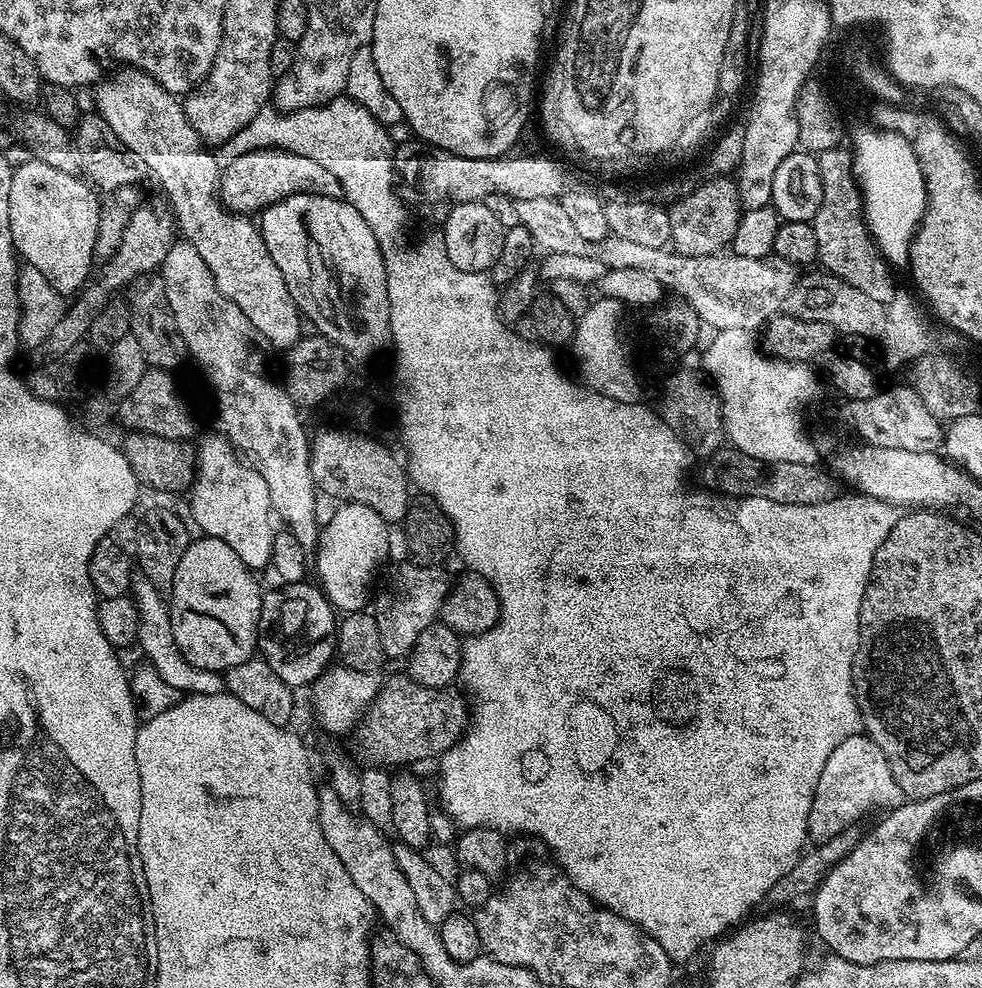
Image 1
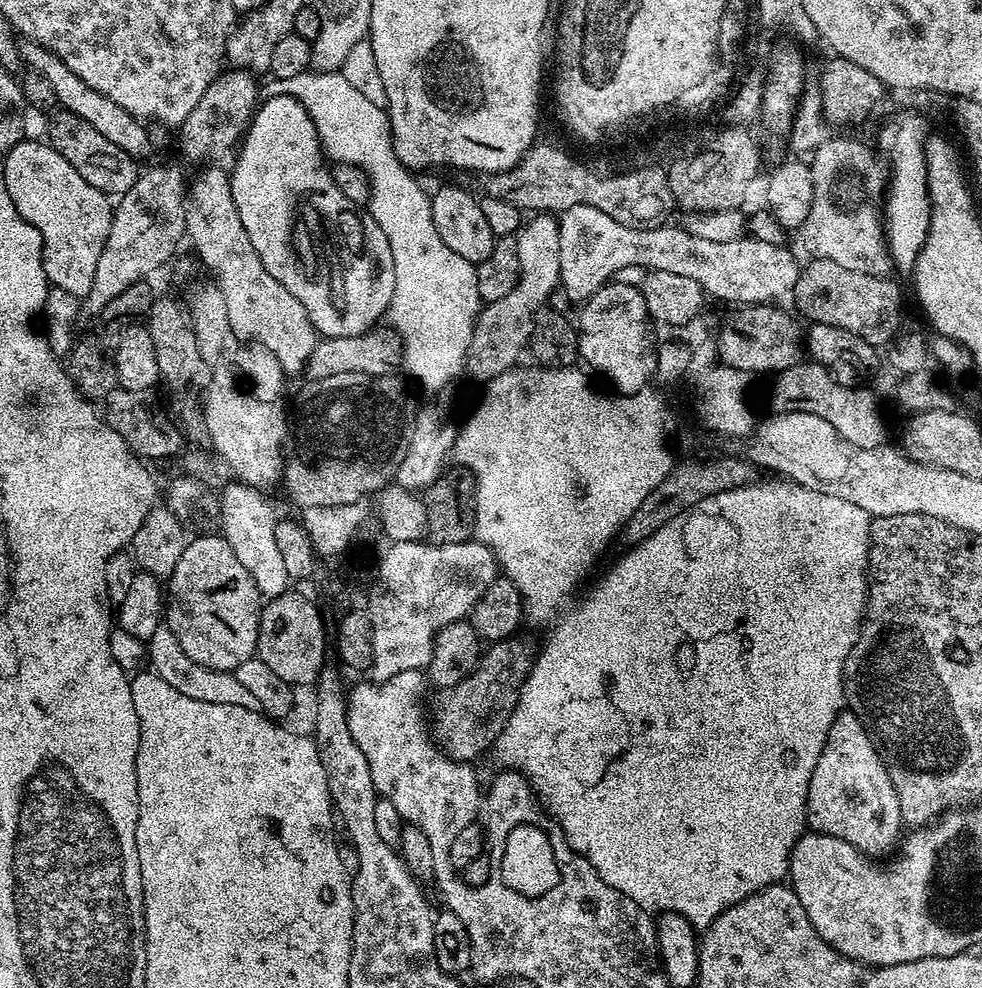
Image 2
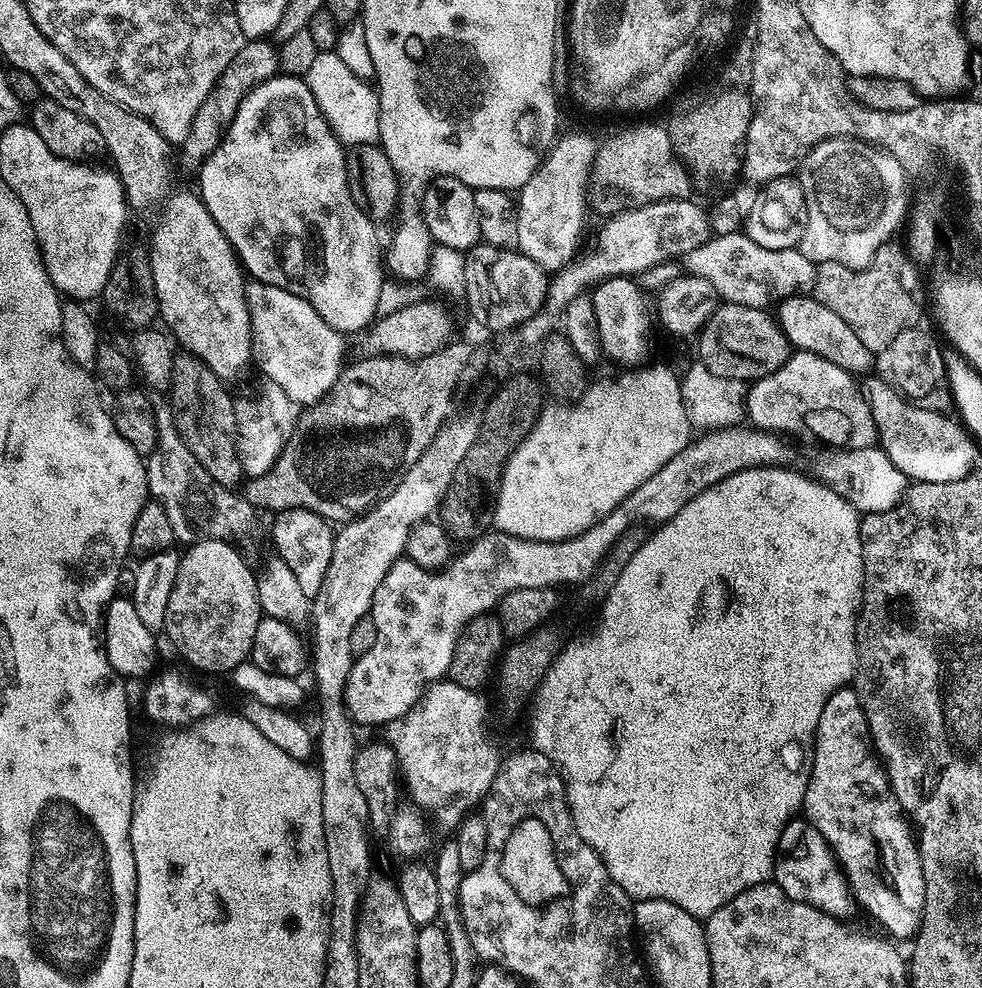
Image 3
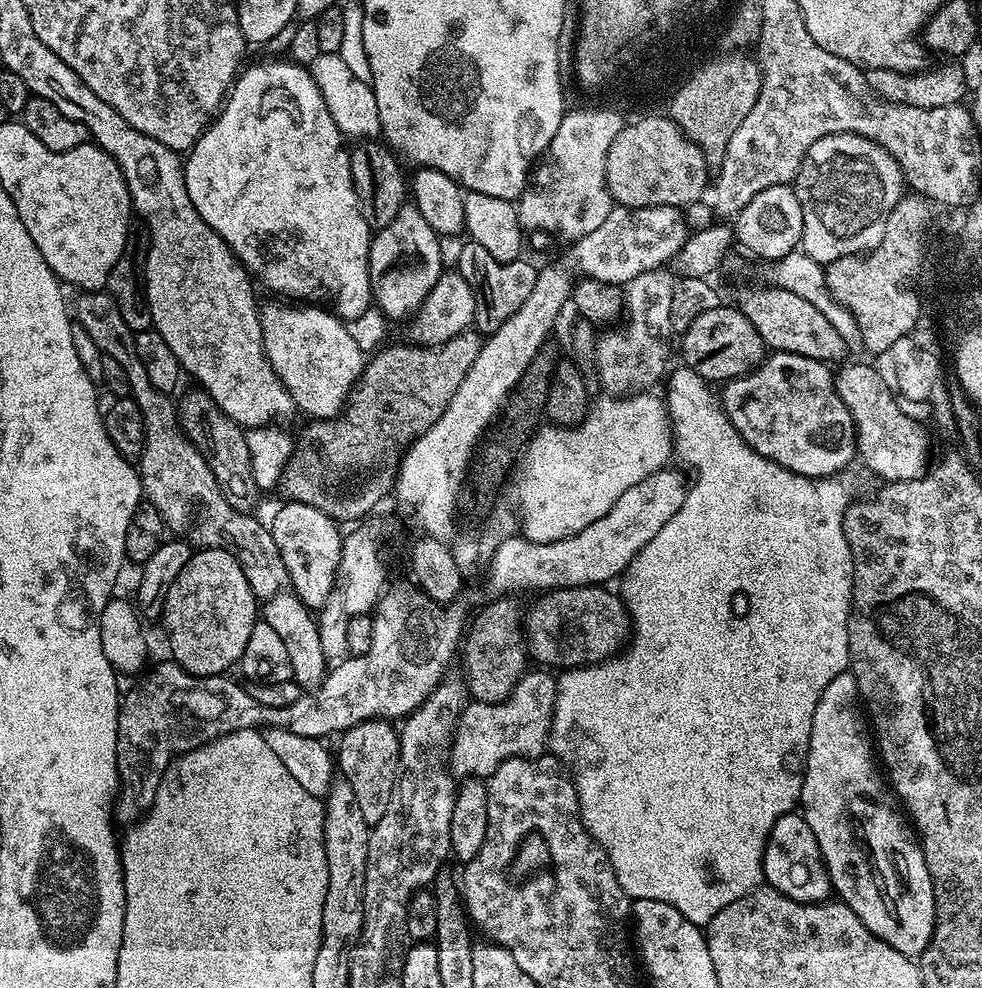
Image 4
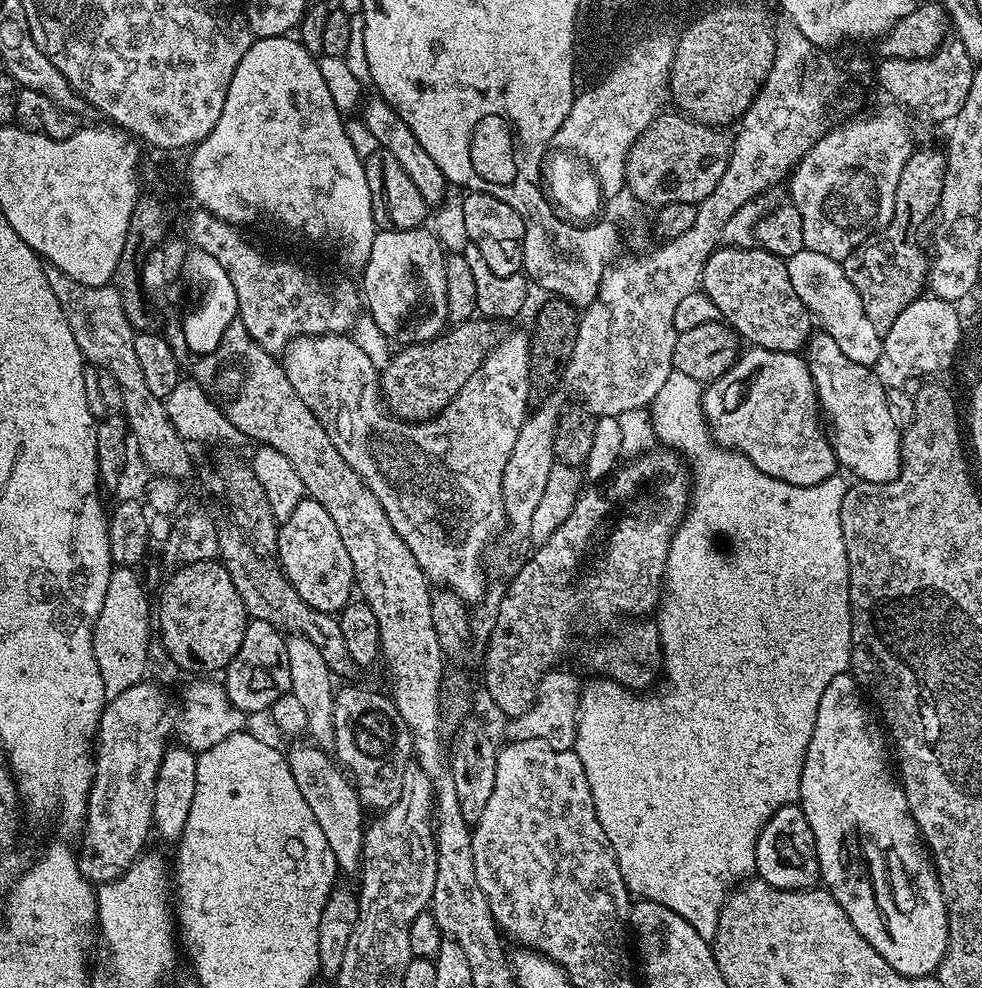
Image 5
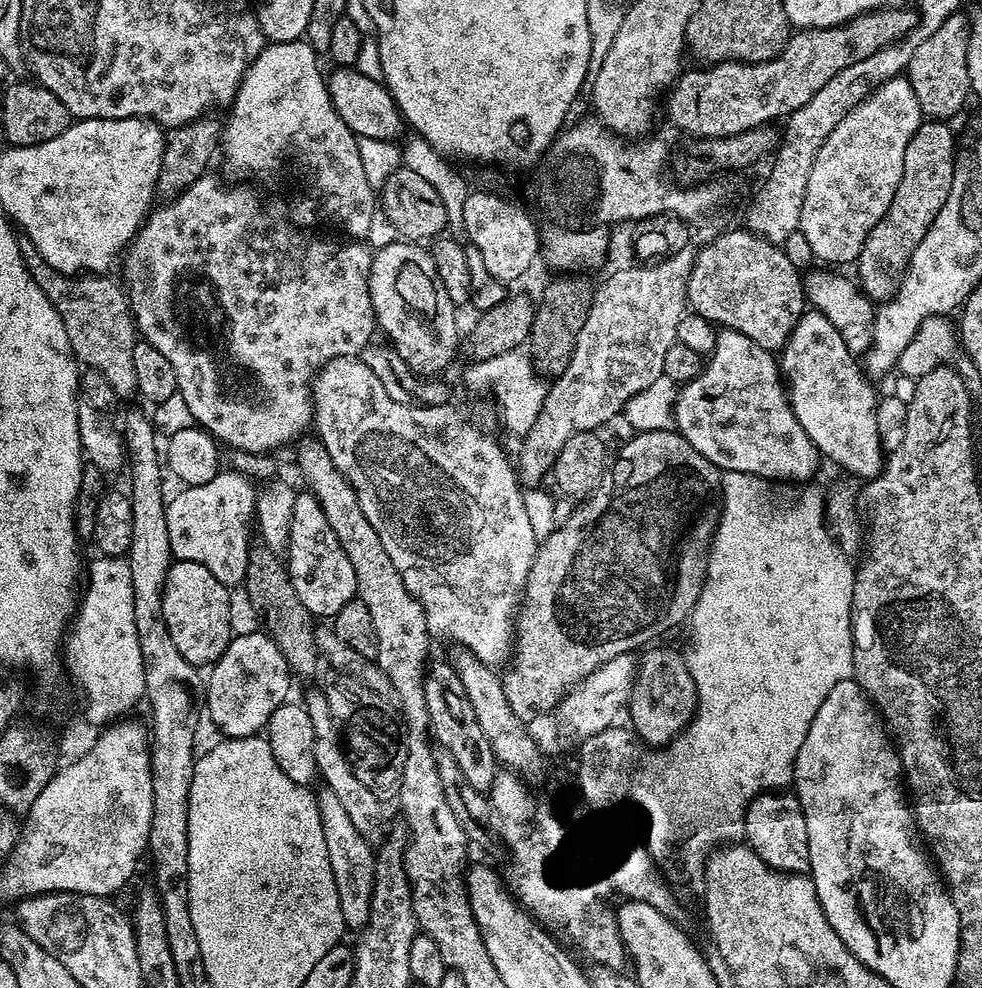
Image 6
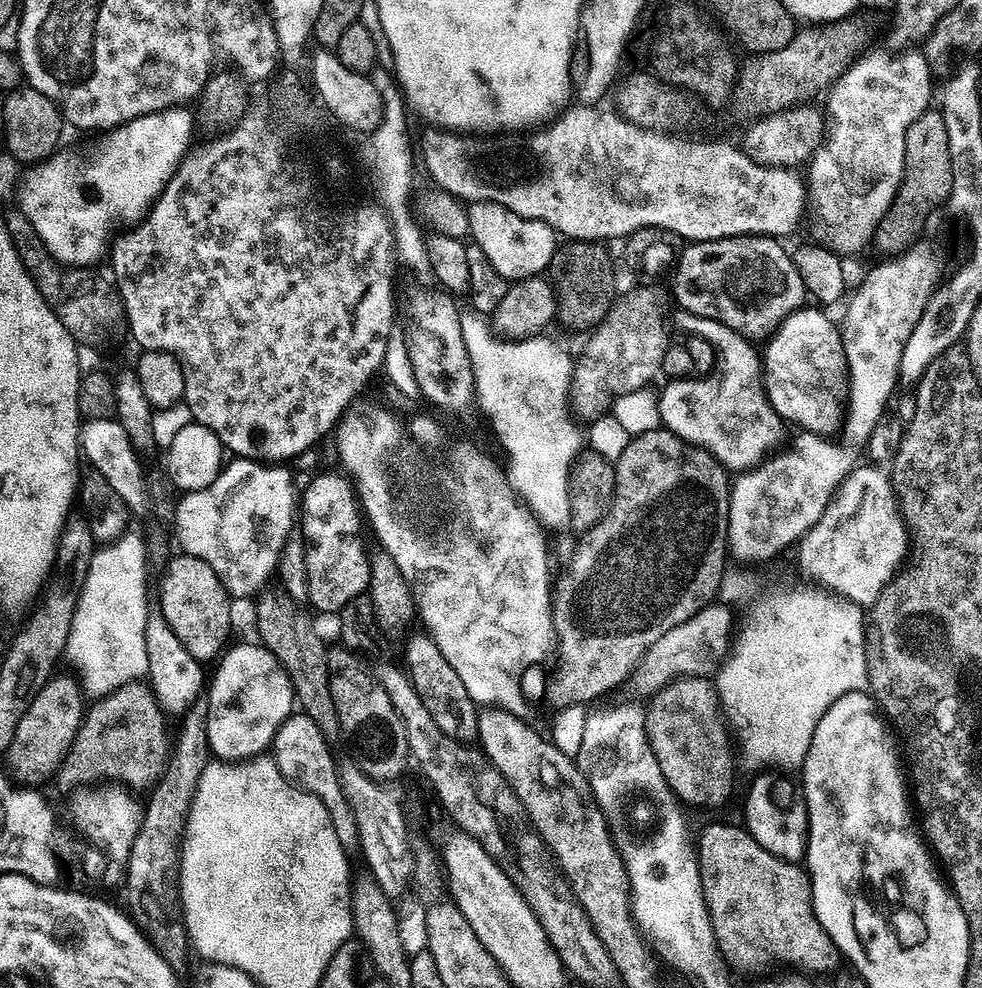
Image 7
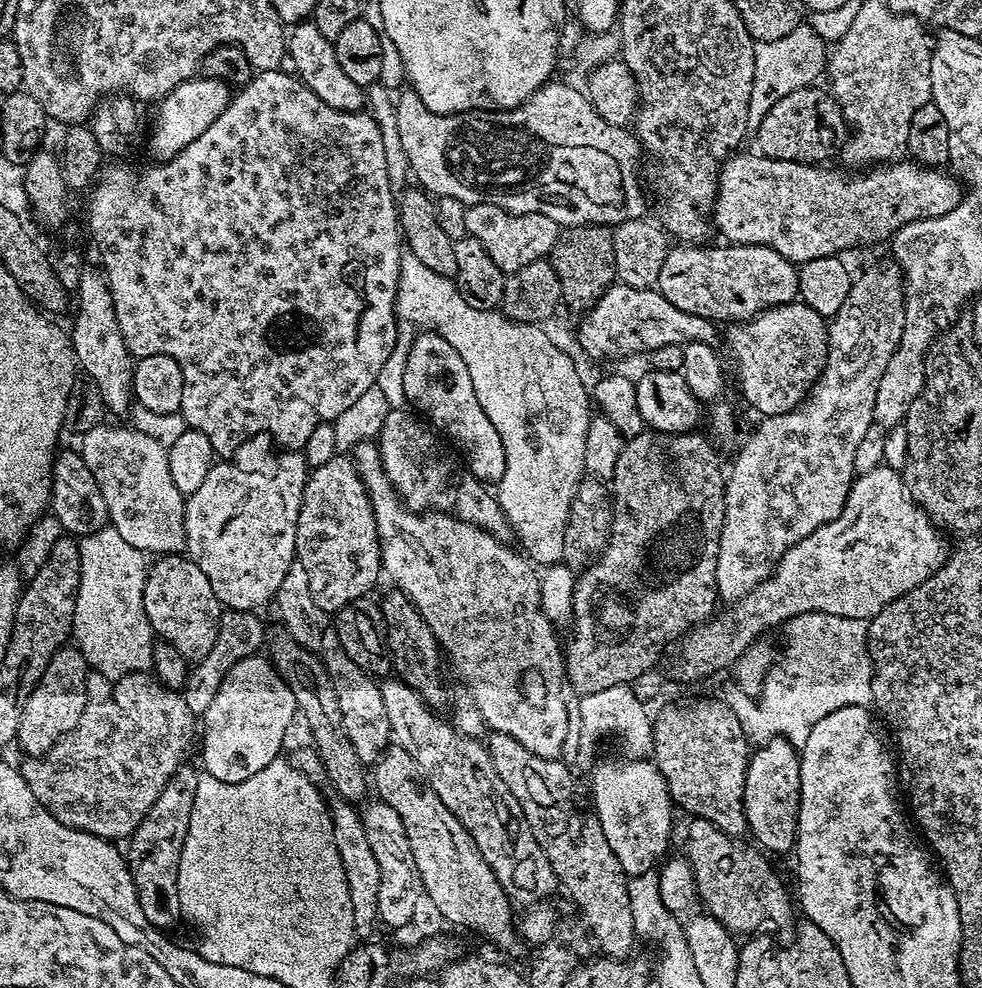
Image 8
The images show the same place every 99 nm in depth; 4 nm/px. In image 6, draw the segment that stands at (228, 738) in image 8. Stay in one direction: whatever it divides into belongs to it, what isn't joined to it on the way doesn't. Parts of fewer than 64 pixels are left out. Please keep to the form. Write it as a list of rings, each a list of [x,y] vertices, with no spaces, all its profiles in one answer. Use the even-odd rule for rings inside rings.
[[[263,631],[260,632],[244,632],[241,636],[233,635],[228,648],[211,665],[212,673],[206,676],[208,716],[224,731],[223,735],[228,738],[257,735],[267,725],[270,714],[274,714],[274,710],[278,710],[278,706],[289,699],[288,676],[290,677],[290,669],[286,658],[282,658],[282,650],[278,650],[278,646],[272,641],[271,636]]]

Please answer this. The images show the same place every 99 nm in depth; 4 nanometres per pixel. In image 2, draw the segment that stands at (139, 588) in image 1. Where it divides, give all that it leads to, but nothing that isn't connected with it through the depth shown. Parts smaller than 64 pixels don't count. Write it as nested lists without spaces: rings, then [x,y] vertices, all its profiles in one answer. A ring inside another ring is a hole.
[[[164,622],[160,623],[158,630],[154,630],[154,634],[146,642],[146,648],[148,660],[152,663],[149,664],[151,671],[157,672],[162,682],[174,686],[178,694],[186,694],[186,698],[195,698],[198,702],[214,702],[214,706],[242,706],[242,710],[260,711],[254,694],[250,694],[247,686],[242,686],[242,682],[238,682],[235,671],[214,670],[194,662],[182,650],[181,643]]]

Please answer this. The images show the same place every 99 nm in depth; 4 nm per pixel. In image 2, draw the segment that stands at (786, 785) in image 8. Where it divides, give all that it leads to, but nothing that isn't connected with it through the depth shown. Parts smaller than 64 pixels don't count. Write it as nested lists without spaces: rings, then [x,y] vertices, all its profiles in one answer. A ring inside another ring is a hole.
[[[937,820],[909,831],[895,853],[896,864],[888,864],[883,868],[880,865],[883,863],[864,855],[850,846],[850,842],[808,830],[792,847],[787,879],[798,902],[802,902],[802,910],[806,910],[806,918],[810,918],[822,942],[838,950],[840,956],[856,961],[857,965],[872,964],[868,966],[877,969],[902,962],[918,962],[922,958],[959,956],[960,944],[964,944],[960,936],[948,936],[944,928],[936,928],[936,924],[928,924],[924,916],[916,916],[916,904],[924,904],[924,864],[932,864],[932,848],[936,848],[936,844],[944,840],[944,836],[952,836],[952,832],[956,832],[956,824],[952,824],[952,820],[948,820],[948,824]]]

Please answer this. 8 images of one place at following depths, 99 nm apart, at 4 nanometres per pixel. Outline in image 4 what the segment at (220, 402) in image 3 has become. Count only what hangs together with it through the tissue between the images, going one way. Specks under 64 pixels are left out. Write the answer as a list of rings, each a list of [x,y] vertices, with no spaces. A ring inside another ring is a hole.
[[[203,390],[188,392],[178,400],[180,425],[188,440],[206,458],[206,466],[210,466],[210,474],[218,482],[218,490],[230,502],[232,508],[240,512],[252,512],[255,504],[262,497],[258,483],[254,480],[251,470],[250,450],[247,449],[245,429],[233,422],[214,402],[214,398]]]

